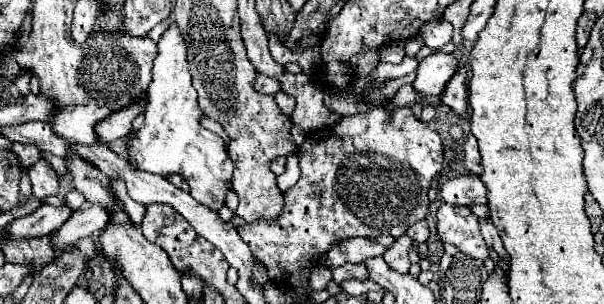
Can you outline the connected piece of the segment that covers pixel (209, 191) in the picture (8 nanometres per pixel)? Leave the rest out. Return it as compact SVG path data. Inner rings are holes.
M171 22L159 40L153 82L147 88L149 102L145 110L145 126L129 142L129 162L139 170L161 176L169 176L173 172L181 174L191 186L191 196L217 212L225 204L225 194L231 188L233 162L223 148L225 142L199 124L203 112L197 104L197 92L191 84L185 50L185 40L177 22Z

